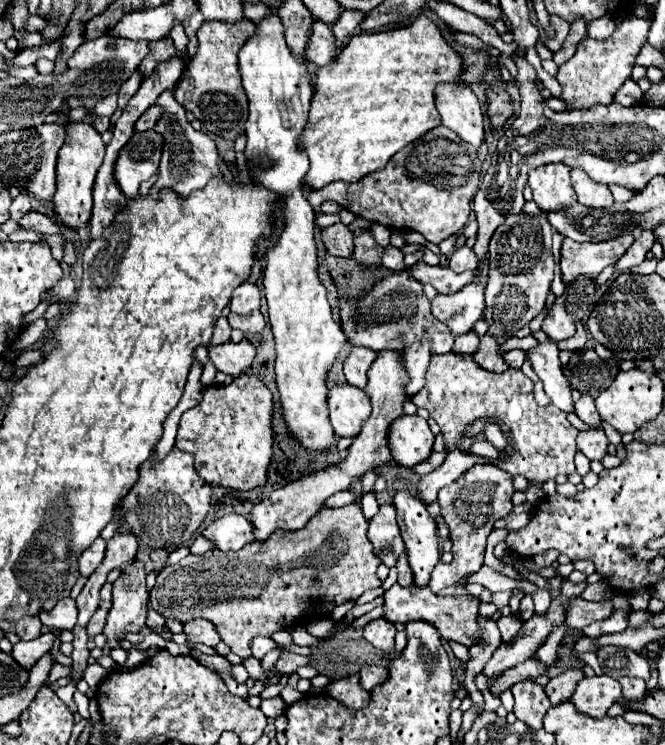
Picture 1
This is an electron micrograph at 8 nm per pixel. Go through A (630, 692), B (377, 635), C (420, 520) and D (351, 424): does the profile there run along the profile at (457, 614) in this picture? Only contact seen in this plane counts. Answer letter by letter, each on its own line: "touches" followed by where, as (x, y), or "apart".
A: apart
B: touches (388, 620)
C: touches (419, 587)
D: apart

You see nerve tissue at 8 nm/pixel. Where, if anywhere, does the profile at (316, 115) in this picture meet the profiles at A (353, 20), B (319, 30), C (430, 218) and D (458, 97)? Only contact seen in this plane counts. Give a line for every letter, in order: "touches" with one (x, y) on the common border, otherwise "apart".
A: touches (349, 36)
B: touches (333, 59)
C: touches (376, 170)
D: touches (434, 97)

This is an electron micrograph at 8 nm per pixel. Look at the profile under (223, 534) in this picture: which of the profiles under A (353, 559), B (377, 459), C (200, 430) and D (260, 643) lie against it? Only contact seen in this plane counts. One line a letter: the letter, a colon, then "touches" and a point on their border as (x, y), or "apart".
A: touches (233, 550)
B: touches (253, 527)
C: apart
D: apart

